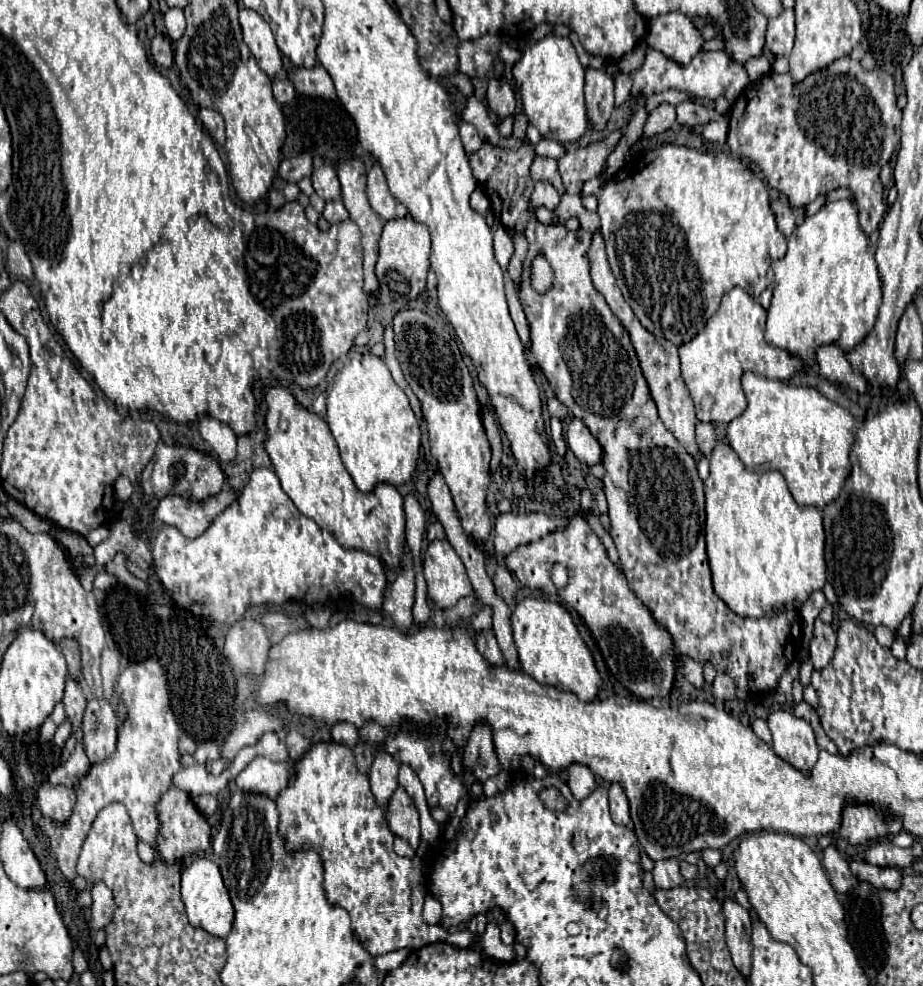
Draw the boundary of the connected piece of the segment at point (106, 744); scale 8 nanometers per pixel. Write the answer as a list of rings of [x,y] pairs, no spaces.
[[[105,698],[89,700],[83,716],[83,732],[85,752],[89,754],[89,760],[93,764],[113,754],[117,742],[117,718]]]

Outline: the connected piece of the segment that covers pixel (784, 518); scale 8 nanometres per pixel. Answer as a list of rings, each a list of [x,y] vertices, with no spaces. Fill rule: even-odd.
[[[727,440],[717,442],[711,456],[711,474],[705,480],[705,498],[705,538],[713,588],[735,614],[763,618],[765,610],[799,610],[813,590],[823,588],[826,583],[826,562],[821,512],[813,506],[799,508],[787,488],[785,478],[777,470],[769,474],[755,474],[745,468]]]

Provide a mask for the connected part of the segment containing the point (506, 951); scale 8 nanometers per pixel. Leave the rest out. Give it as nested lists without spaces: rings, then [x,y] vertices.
[[[489,922],[485,928],[485,954],[489,954],[495,960],[501,960],[501,962],[511,962],[515,958],[513,946],[507,946],[501,942],[497,922]]]

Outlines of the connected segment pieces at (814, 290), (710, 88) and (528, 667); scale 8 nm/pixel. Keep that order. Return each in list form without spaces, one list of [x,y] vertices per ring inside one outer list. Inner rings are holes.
[[[849,200],[827,202],[817,214],[807,216],[803,224],[793,230],[785,258],[771,260],[771,265],[777,282],[771,308],[767,310],[765,330],[765,340],[771,346],[783,348],[791,354],[797,354],[805,362],[811,362],[817,346],[837,344],[839,348],[849,352],[873,328],[881,304],[881,278],[869,236],[861,230],[857,208]]]
[[[653,48],[647,50],[643,66],[631,74],[631,80],[633,80],[633,88],[631,88],[633,98],[639,98],[639,96],[647,98],[663,90],[679,90],[679,92],[693,94],[695,98],[699,96],[701,100],[715,100],[719,96],[725,96],[729,102],[733,102],[737,94],[741,94],[741,90],[745,90],[745,86],[751,84],[745,68],[741,64],[731,62],[727,52],[699,52],[691,60],[691,64],[683,68]]]
[[[523,598],[513,610],[511,626],[523,672],[533,676],[541,684],[577,694],[581,702],[595,698],[601,686],[601,676],[595,668],[589,648],[581,642],[571,614],[561,604],[551,602],[549,598]]]

